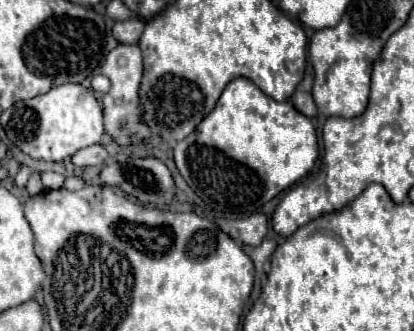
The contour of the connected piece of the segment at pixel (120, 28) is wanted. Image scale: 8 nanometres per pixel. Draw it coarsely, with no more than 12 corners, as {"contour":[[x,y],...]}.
{"contour":[[137,18],[115,22],[121,44],[137,44],[145,24]]}

